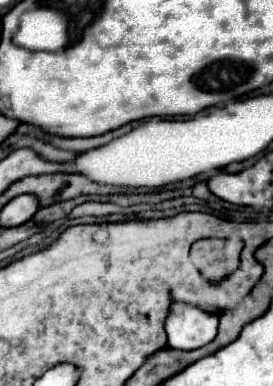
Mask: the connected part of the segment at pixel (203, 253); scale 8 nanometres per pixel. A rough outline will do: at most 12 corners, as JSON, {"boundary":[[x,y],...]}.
{"boundary":[[200,239],[190,259],[206,279],[236,269],[238,239]]}

